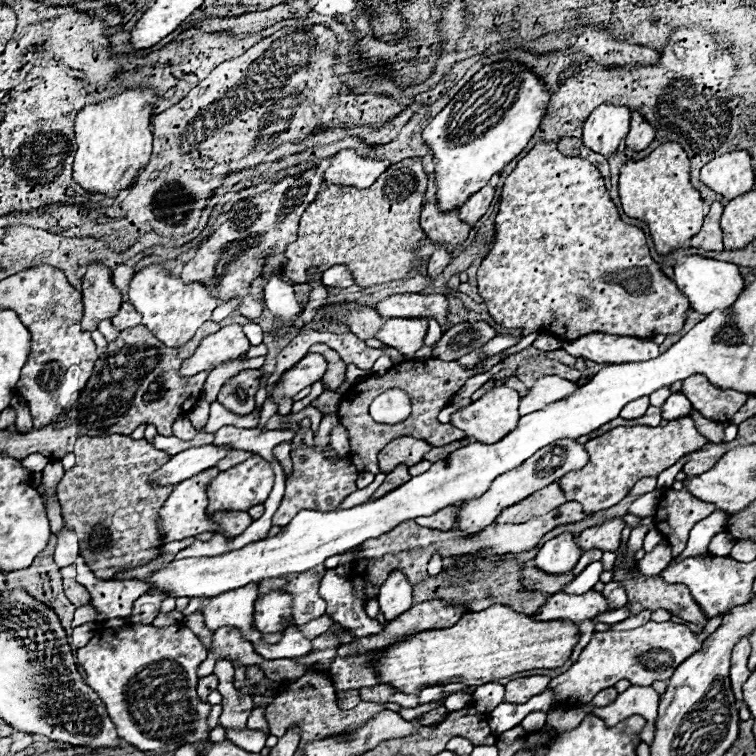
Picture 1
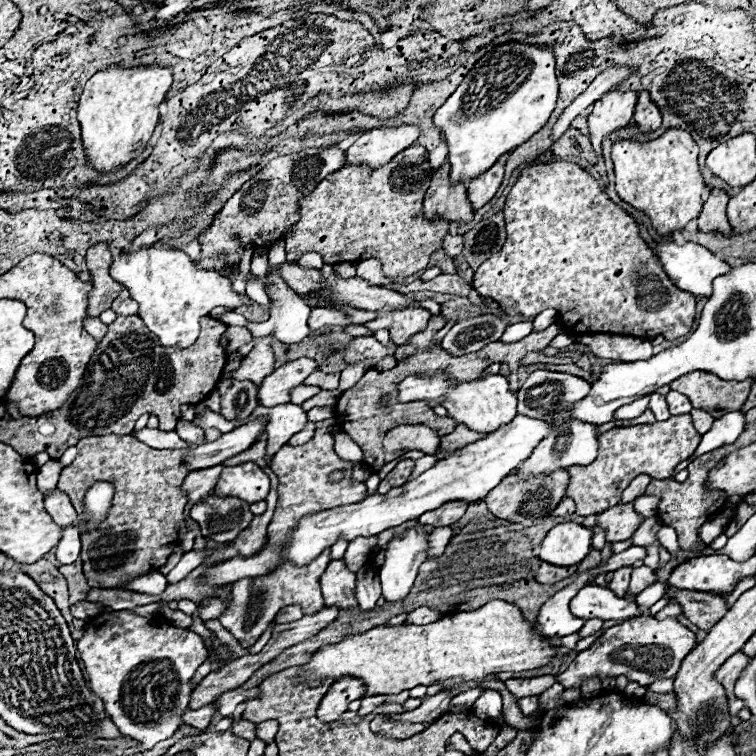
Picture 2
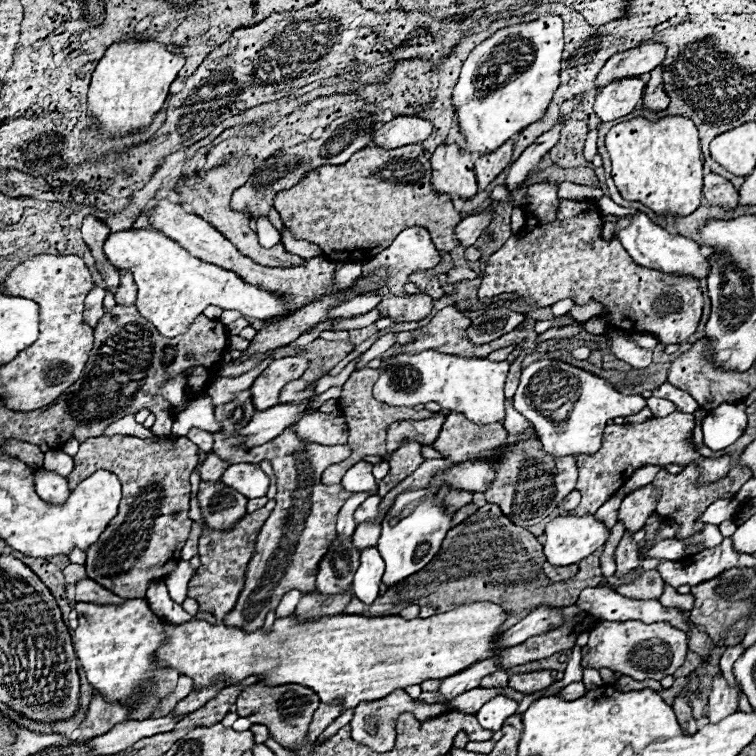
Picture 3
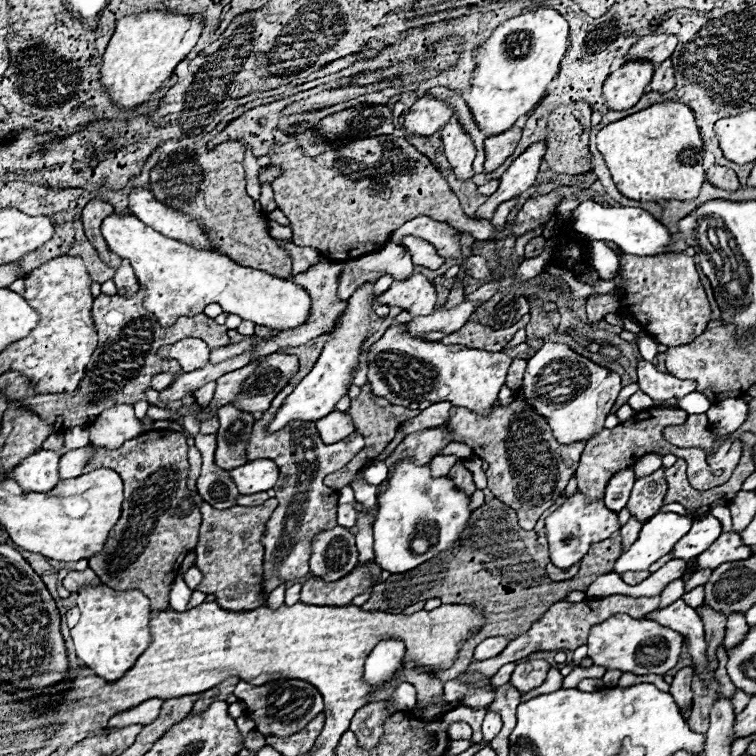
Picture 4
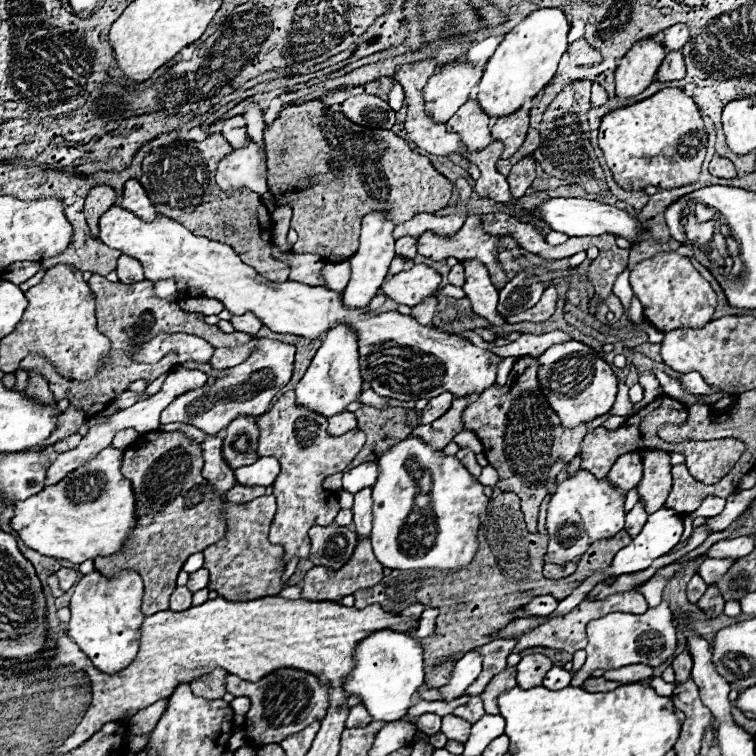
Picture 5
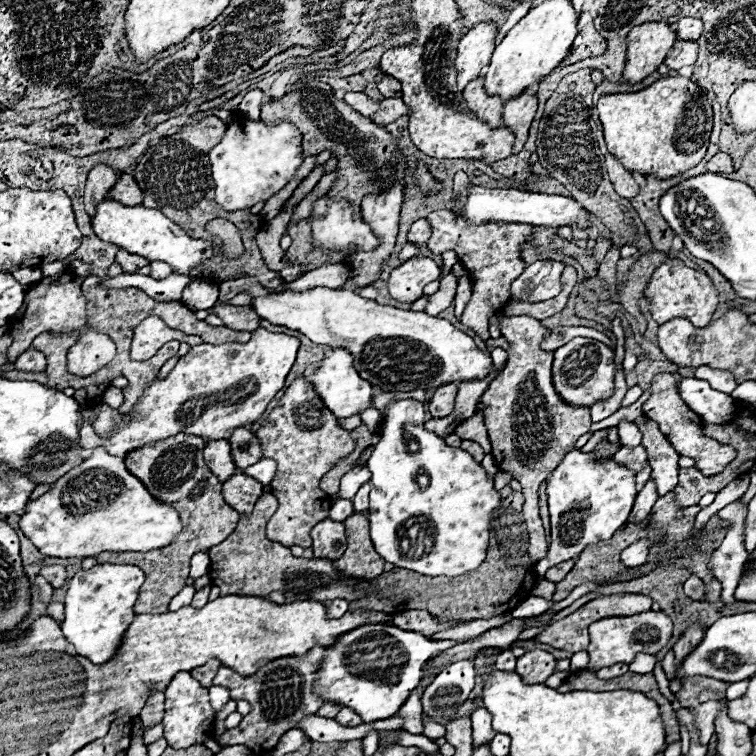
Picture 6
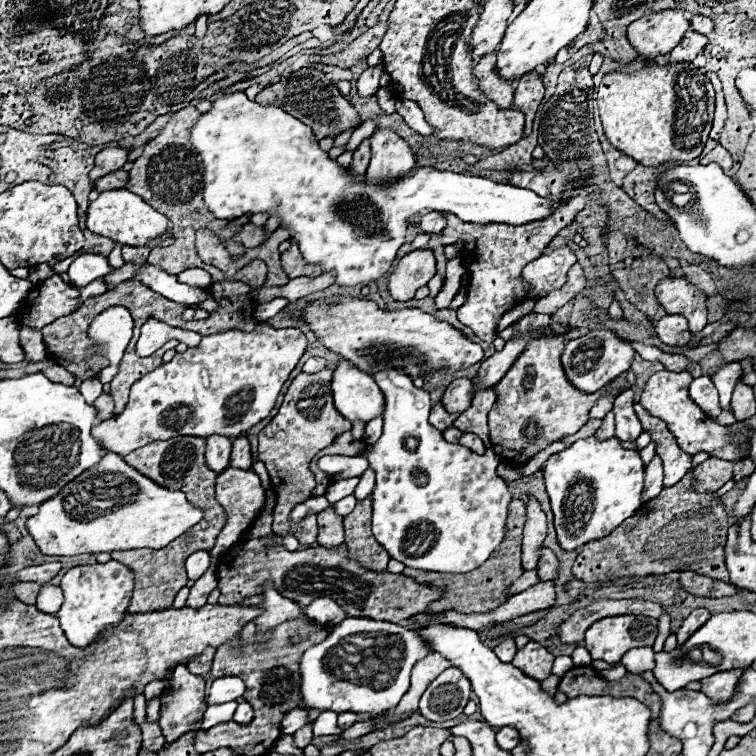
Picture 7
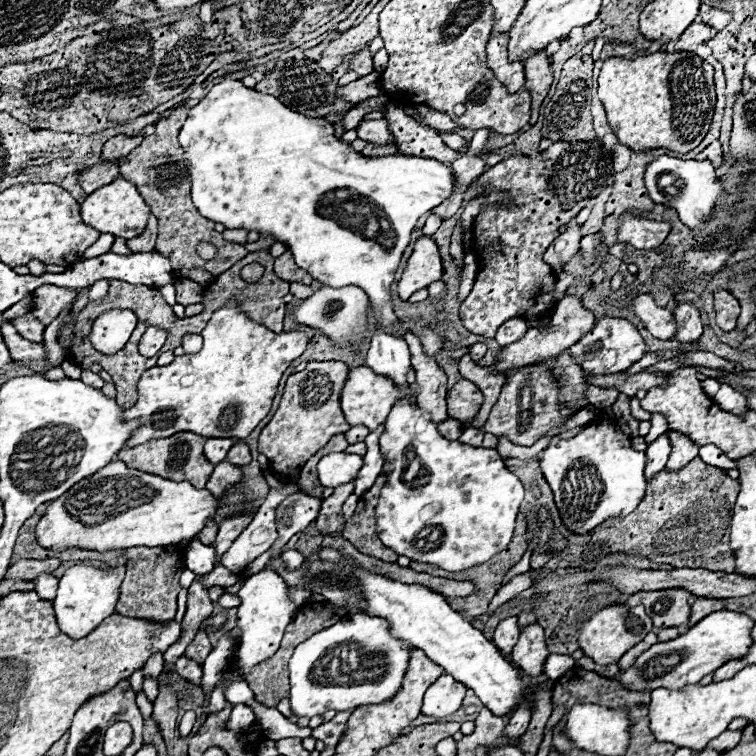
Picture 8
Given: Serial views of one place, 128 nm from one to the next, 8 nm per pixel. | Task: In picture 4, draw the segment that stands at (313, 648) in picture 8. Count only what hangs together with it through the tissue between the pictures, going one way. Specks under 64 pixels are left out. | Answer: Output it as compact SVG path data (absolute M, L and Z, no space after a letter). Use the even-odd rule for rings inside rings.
M382 640L366 658L364 664L364 680L368 680L372 686L382 686L386 682L394 682L404 666L404 644L398 640ZM400 682L388 698L388 708L392 712L410 712L416 704L416 688L408 682Z

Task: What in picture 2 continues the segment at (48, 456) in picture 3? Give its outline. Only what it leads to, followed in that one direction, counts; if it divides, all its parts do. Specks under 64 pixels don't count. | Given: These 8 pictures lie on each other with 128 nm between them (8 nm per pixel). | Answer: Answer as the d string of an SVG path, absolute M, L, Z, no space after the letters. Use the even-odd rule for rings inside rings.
M48 460L40 470L38 470L38 490L46 496L48 492L54 492L56 490L56 482L58 482L58 476L60 476L60 470L62 470L62 464L58 460Z

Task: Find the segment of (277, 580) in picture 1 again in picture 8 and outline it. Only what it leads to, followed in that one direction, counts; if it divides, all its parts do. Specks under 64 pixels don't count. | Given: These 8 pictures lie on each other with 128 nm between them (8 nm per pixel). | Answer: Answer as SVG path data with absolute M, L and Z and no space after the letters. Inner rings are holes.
M308 362L306 370L292 374L286 380L278 412L260 434L258 450L270 462L274 474L290 482L300 474L308 458L318 452L328 440L340 432L348 432L350 424L340 410L340 390L344 386L348 366L344 362Z

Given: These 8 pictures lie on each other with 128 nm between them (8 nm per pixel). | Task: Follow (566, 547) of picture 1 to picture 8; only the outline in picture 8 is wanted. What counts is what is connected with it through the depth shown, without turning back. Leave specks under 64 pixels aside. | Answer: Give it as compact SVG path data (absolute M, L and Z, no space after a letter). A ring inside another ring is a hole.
M600 414L590 424L586 424L586 428L574 438L570 440L554 438L540 458L540 470L552 488L554 502L562 516L562 522L574 534L586 534L608 518L628 516L636 508L636 504L644 498L644 490L646 490L644 466L646 466L646 454L630 448L630 438L620 432L616 422L612 420L604 422Z

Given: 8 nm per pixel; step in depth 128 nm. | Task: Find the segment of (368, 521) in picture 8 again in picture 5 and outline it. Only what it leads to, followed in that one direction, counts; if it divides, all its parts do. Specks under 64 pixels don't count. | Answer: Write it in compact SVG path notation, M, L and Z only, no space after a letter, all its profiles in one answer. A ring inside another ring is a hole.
M358 540L358 546L352 554L352 560L344 568L340 568L338 572L330 572L324 566L314 566L310 572L306 572L302 594L306 600L312 600L312 602L340 602L344 596L352 596L358 590L372 588L372 586L380 584L382 578L384 578L382 564L372 554L370 540Z

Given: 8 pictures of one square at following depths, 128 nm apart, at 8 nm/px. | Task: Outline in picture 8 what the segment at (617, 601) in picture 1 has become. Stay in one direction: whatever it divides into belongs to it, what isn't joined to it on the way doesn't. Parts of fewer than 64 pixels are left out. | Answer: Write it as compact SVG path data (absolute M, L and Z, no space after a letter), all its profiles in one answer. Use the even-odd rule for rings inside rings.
M662 434L656 442L652 442L646 450L648 462L646 462L646 478L652 480L656 474L660 474L666 468L668 456L670 456L670 442L668 436Z

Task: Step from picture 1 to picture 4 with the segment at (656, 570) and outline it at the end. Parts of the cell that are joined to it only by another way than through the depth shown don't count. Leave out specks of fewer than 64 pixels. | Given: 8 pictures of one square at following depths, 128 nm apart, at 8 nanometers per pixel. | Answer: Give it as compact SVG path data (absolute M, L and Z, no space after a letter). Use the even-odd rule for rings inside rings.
M622 594L606 596L600 600L584 600L584 602L566 602L566 600L556 602L542 614L540 620L536 620L532 624L532 628L526 634L514 638L498 656L494 656L492 660L482 660L482 662L472 660L470 666L458 678L462 678L464 674L472 674L472 672L478 672L480 676L486 676L486 678L494 676L504 664L520 662L534 652L550 652L550 650L566 650L566 648L576 650L578 646L586 644L592 624L600 624L600 620L608 620L608 616L614 616L616 612L628 612L630 616L644 616L644 614L652 612L654 608L658 608L658 604L660 604L660 596L632 598L632 596L622 596Z

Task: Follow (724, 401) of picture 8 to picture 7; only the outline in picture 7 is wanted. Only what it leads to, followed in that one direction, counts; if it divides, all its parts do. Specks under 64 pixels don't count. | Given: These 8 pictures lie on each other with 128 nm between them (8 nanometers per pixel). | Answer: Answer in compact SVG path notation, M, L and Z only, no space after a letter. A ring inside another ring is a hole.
M739 362L729 363L725 366L720 366L716 371L709 373L714 386L720 392L720 404L722 408L730 410L730 396L738 384L742 375L742 367Z

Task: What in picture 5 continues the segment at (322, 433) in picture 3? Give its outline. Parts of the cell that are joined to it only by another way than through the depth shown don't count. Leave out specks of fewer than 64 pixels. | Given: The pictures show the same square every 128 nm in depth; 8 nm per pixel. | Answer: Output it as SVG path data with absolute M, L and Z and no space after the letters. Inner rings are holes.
M342 412L342 414L328 418L328 434L330 436L340 436L354 428L356 428L356 416L352 412Z

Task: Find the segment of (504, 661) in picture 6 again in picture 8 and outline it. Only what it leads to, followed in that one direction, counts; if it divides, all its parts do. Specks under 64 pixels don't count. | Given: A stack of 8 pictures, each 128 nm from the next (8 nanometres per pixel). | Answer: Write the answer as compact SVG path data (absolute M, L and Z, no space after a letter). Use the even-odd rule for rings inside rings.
M506 618L502 620L498 626L496 626L496 632L494 632L494 646L504 654L508 656L512 652L512 648L516 646L516 640L520 636L520 630L518 630L518 624L516 624L516 618Z

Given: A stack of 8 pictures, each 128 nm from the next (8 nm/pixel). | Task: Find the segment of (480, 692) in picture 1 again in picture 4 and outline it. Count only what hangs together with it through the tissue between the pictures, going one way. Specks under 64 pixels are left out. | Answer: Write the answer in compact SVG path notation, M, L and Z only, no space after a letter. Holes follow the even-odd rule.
M552 668L550 672L548 672L548 678L546 678L546 682L540 686L540 688L535 688L527 693L522 693L521 702L525 702L533 698L534 696L540 696L540 694L550 694L550 692L556 692L556 690L560 690L560 686L562 686L562 674L560 674L560 670L556 670L556 668ZM486 710L484 722L482 722L482 734L484 734L484 742L490 742L502 728L502 718L498 712Z

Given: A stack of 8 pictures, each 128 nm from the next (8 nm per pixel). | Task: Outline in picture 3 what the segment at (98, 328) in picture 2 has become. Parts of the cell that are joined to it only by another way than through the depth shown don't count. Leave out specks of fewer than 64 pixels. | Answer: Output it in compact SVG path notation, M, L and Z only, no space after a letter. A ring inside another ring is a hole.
M94 286L94 288L90 290L90 294L86 296L84 324L88 324L88 326L96 328L96 324L98 324L100 316L104 314L104 310L102 310L102 298L104 298L104 296L106 296L106 290L104 290L104 288L98 288L98 286Z

